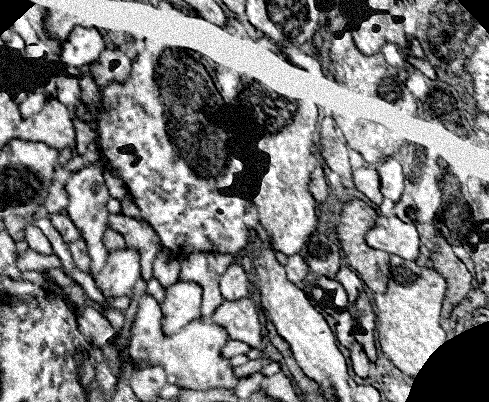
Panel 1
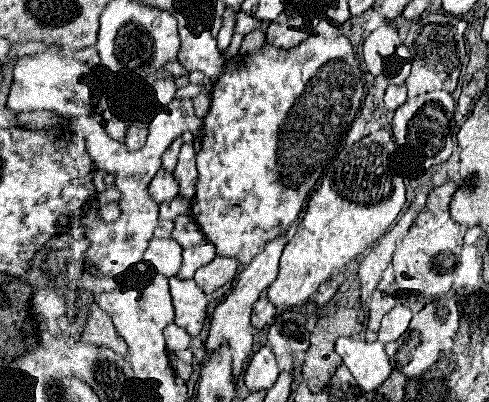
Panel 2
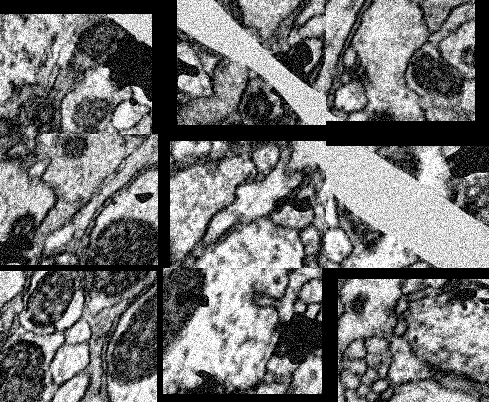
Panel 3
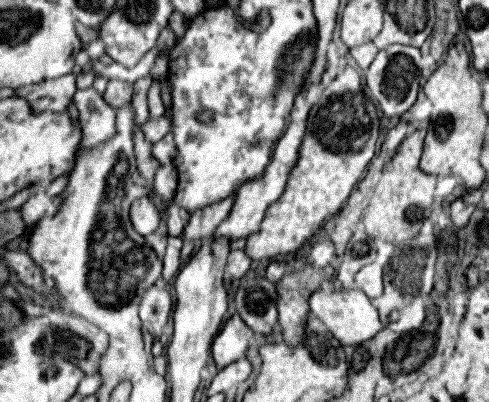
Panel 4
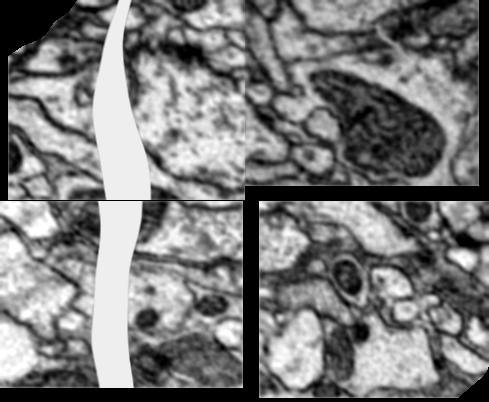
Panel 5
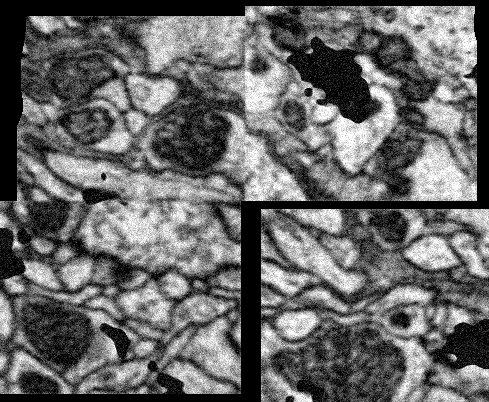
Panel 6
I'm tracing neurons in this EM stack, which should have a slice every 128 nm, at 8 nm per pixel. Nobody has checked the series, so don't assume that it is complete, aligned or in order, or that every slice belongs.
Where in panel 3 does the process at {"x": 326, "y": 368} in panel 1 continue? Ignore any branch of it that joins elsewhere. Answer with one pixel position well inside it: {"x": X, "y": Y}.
{"x": 253, "y": 199}

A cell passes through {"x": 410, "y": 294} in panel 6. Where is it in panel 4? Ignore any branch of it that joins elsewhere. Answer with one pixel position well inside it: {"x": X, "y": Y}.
{"x": 173, "y": 253}

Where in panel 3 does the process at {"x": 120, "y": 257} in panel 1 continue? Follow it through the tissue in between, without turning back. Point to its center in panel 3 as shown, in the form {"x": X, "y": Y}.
{"x": 313, "y": 291}

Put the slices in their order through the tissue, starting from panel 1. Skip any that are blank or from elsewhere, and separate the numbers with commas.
1, 2, 3, 4, 5, 6

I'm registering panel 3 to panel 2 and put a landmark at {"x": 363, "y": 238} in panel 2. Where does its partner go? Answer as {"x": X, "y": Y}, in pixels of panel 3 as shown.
{"x": 147, "y": 183}

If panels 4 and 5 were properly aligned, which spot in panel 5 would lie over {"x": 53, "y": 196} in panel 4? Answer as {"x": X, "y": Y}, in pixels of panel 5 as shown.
{"x": 386, "y": 44}

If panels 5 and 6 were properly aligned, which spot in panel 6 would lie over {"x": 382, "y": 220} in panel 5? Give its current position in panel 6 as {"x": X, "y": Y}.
{"x": 379, "y": 291}

